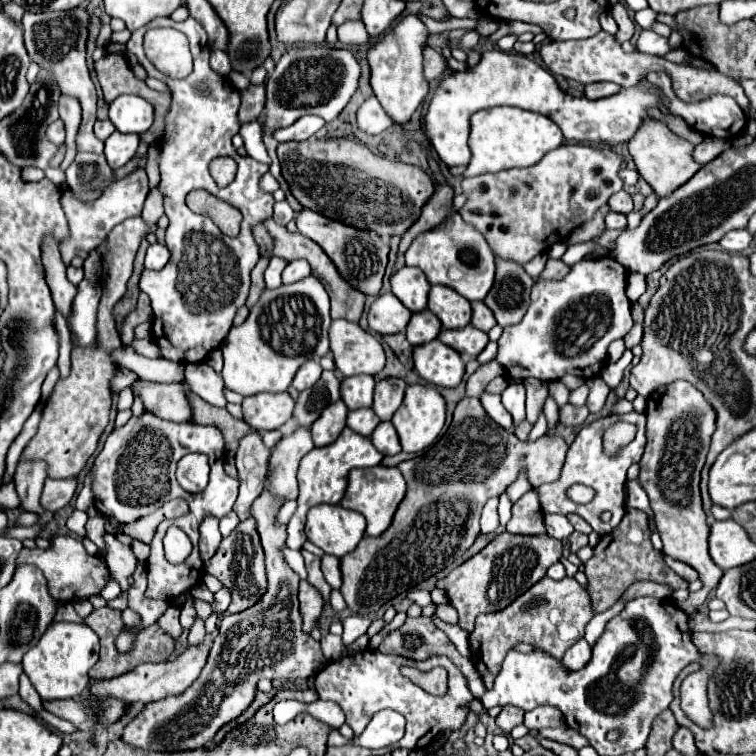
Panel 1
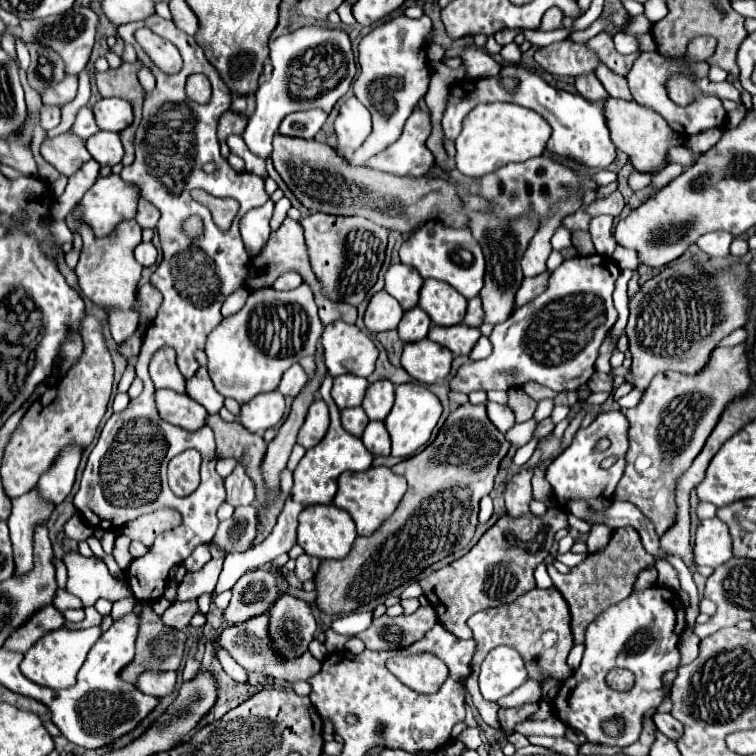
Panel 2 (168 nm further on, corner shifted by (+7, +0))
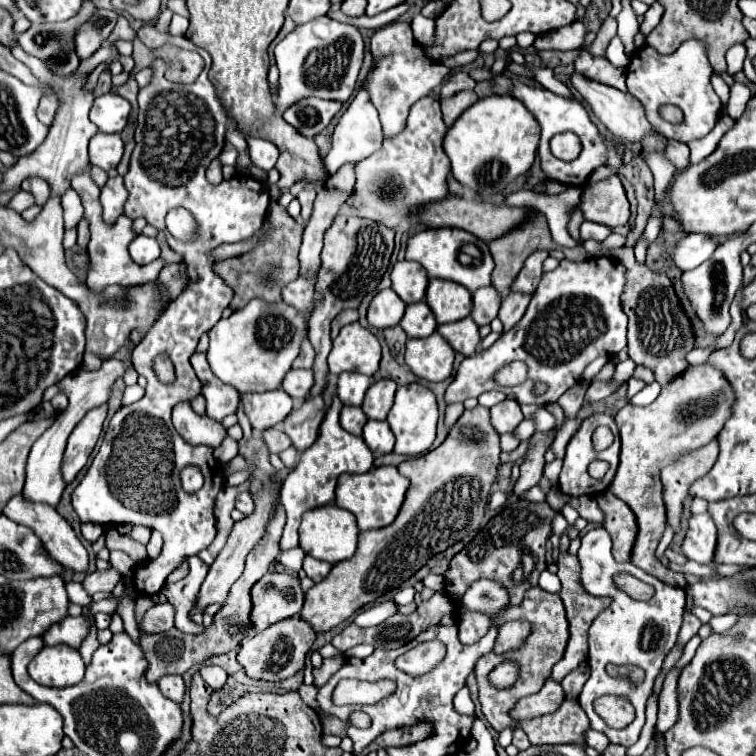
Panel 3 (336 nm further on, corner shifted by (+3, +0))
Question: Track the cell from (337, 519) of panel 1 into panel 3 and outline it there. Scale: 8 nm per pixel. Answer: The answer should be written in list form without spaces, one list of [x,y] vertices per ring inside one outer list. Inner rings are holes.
[[[325,505],[325,507],[311,509],[303,515],[303,521],[299,527],[299,547],[315,559],[321,559],[327,563],[339,563],[353,557],[357,547],[357,535],[359,535],[359,529],[353,513],[347,513],[347,509],[339,509],[337,505]]]

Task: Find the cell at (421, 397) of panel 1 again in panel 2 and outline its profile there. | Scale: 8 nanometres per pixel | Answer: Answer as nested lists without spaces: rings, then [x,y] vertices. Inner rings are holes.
[[[403,383],[397,385],[395,389],[395,405],[391,409],[391,413],[385,419],[387,431],[391,435],[393,447],[391,447],[391,455],[395,457],[411,457],[415,455],[431,437],[431,431],[435,429],[437,421],[441,415],[441,403],[439,399],[423,385],[419,383]]]

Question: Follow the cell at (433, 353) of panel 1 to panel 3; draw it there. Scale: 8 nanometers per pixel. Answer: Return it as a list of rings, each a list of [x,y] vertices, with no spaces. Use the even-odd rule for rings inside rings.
[[[439,333],[425,339],[407,339],[405,363],[421,379],[443,381],[451,375],[455,361],[455,351]]]

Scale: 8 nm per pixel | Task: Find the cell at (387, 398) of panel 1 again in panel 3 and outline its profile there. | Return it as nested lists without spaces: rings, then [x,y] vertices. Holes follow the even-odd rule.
[[[381,379],[381,381],[375,381],[371,385],[371,389],[367,391],[367,397],[361,405],[363,413],[369,417],[369,419],[379,419],[383,421],[393,405],[393,397],[395,397],[395,391],[397,391],[397,383],[391,381],[391,379]]]

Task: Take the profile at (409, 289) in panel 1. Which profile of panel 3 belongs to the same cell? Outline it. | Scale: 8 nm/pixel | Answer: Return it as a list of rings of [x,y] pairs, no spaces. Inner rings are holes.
[[[397,261],[393,271],[391,271],[391,281],[393,281],[393,291],[409,305],[425,299],[425,289],[427,289],[427,273],[423,265],[415,261]]]

